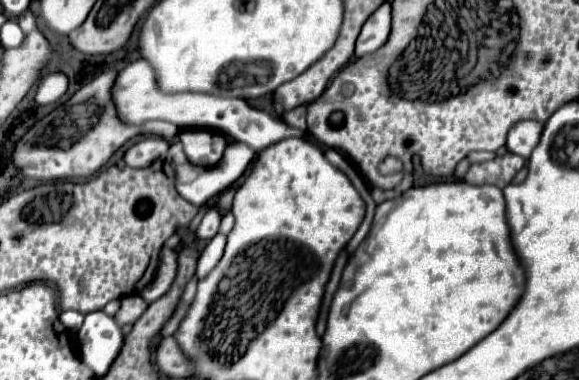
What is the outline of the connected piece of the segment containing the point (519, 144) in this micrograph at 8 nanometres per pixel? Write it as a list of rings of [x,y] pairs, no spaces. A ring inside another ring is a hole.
[[[523,119],[511,127],[505,147],[523,159],[529,159],[531,151],[537,147],[537,143],[541,139],[541,131],[543,131],[541,121]]]

